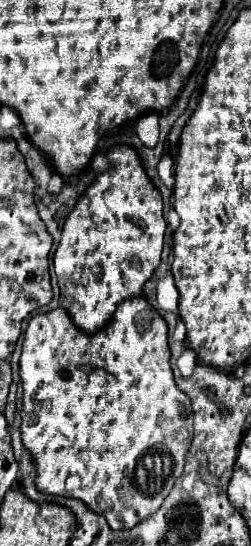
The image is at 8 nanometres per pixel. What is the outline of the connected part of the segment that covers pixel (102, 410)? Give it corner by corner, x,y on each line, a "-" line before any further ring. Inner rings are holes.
140,294
122,302
112,324
98,334
78,330
64,308
36,314
22,344
20,378
24,386
22,442
36,462
40,492
82,500
90,510
104,516
112,530
132,528
160,508
184,470
194,428
190,398
174,380
168,326
146,296

